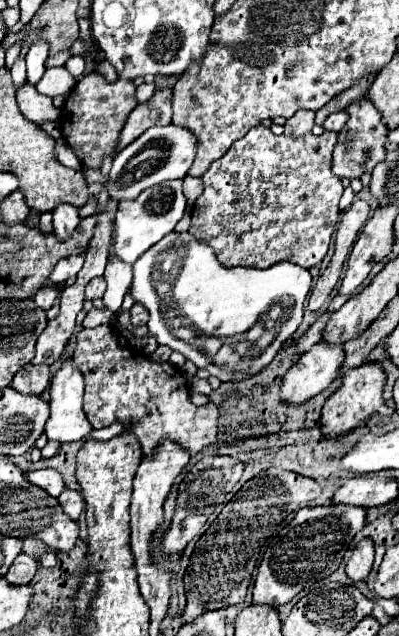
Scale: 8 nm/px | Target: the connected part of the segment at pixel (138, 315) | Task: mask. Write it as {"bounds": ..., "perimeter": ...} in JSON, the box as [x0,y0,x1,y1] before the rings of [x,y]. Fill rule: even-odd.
{"bounds":[129,304,149,326],"perimeter":[[[133,304],[133,308],[129,310],[129,314],[131,314],[131,324],[133,326],[145,326],[147,324],[149,314],[145,312],[143,304]]]}

